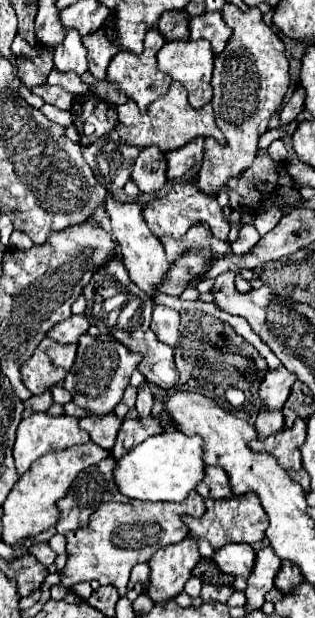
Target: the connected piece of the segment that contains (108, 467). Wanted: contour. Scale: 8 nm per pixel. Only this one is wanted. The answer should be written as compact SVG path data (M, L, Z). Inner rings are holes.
M106 457L106 459L100 461L98 465L92 465L92 467L88 467L84 473L80 473L80 477L78 477L78 479L74 481L74 485L72 485L72 491L70 491L66 497L62 497L62 499L58 501L60 511L62 511L60 521L58 521L52 529L48 529L48 531L44 531L44 533L40 533L40 535L36 535L36 537L24 539L24 541L22 541L22 547L30 547L30 545L34 545L34 543L48 541L54 533L68 533L68 531L72 531L72 529L78 529L78 527L88 525L90 515L92 515L94 509L96 509L100 503L104 503L104 501L122 501L122 503L124 503L124 501L130 501L130 497L126 497L126 495L120 493L116 481L114 481L114 467L116 467L116 459Z

